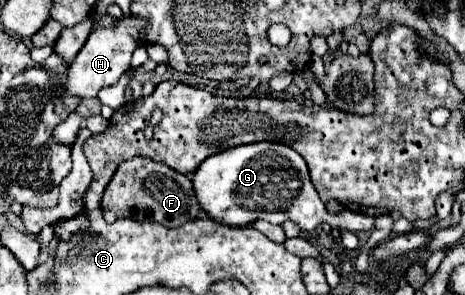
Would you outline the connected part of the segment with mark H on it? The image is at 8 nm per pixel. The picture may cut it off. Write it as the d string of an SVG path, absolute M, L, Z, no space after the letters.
M123 17L119 21L119 25L113 27L113 29L95 29L95 31L91 31L87 43L77 53L75 61L71 61L71 65L67 67L65 93L85 101L85 99L97 97L97 93L103 87L115 85L119 81L119 77L129 69L133 51L141 45L139 31L143 29L143 25L145 25L145 21L139 19L139 17Z

